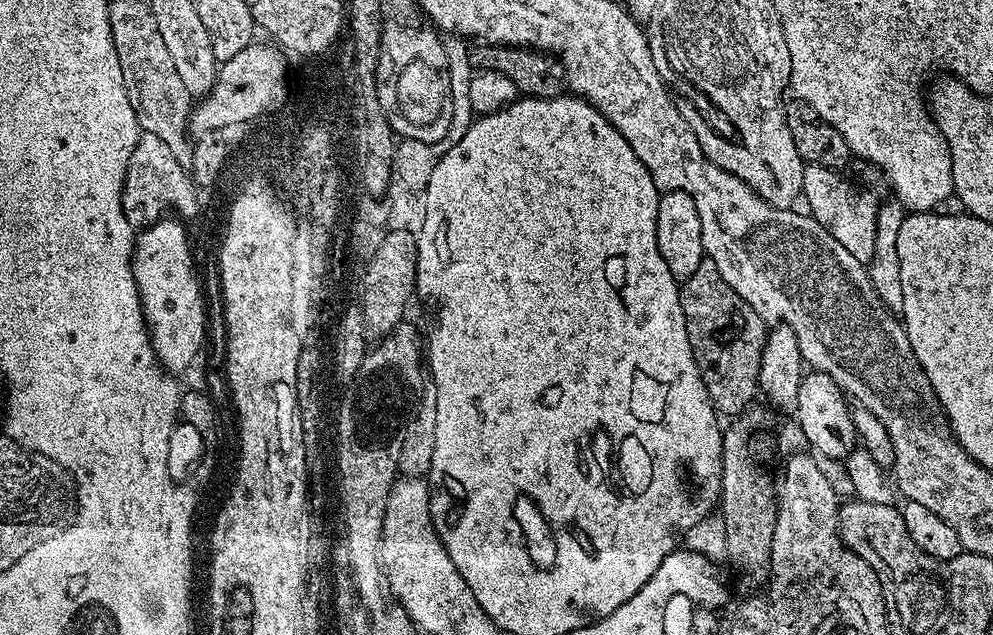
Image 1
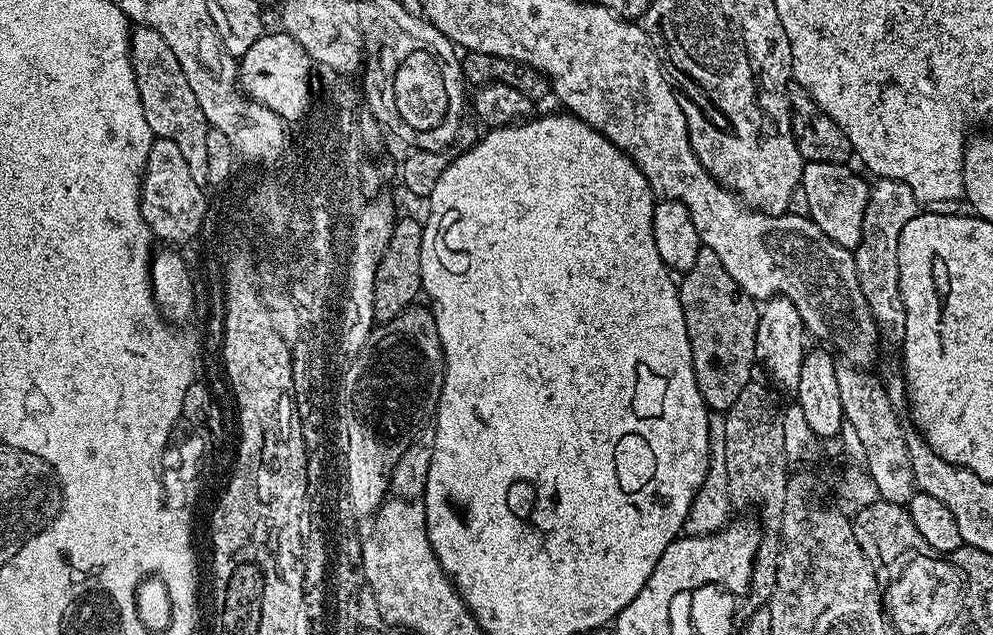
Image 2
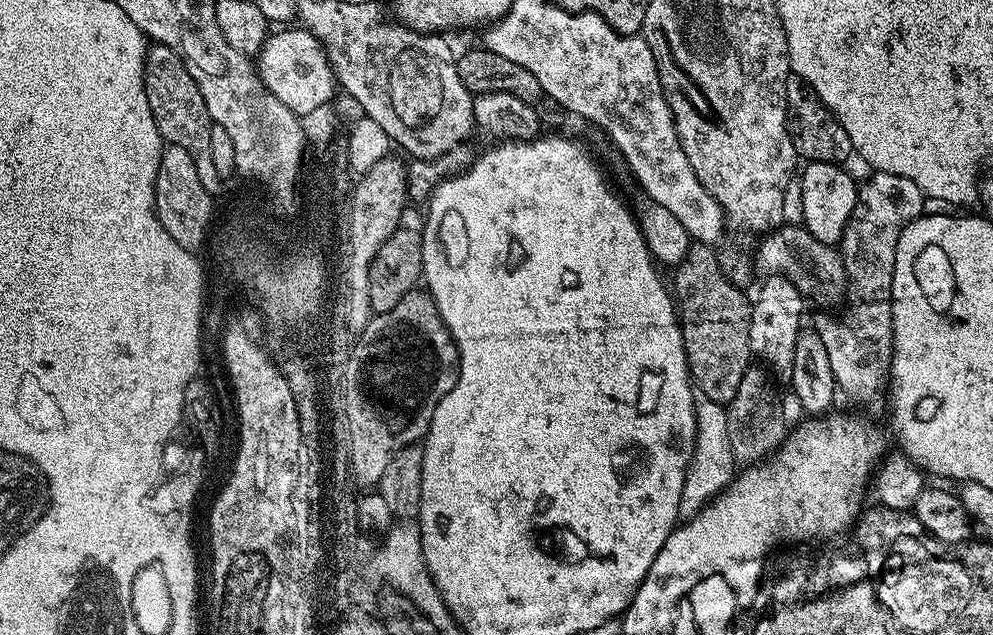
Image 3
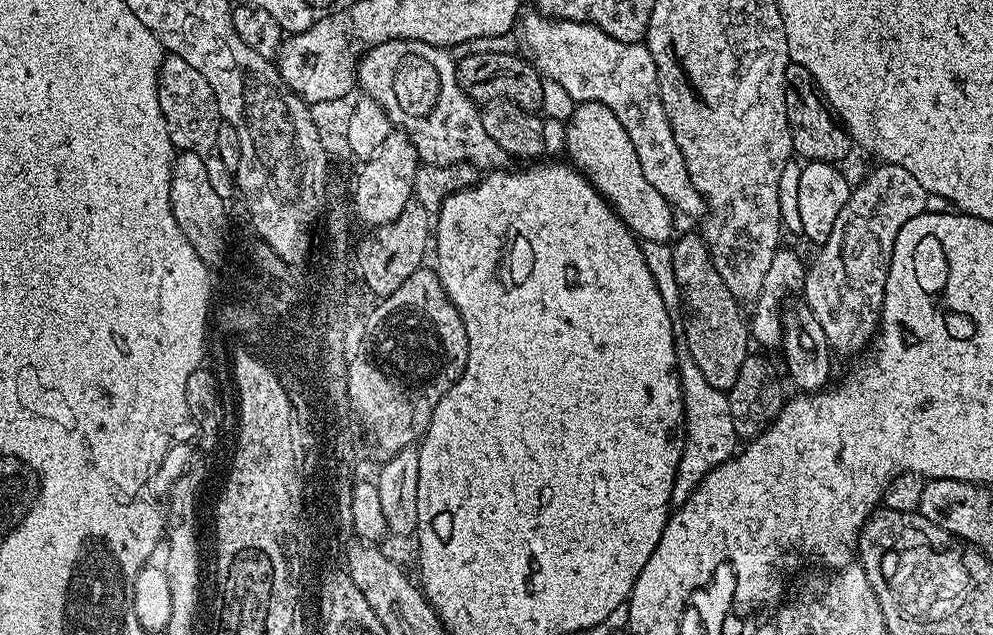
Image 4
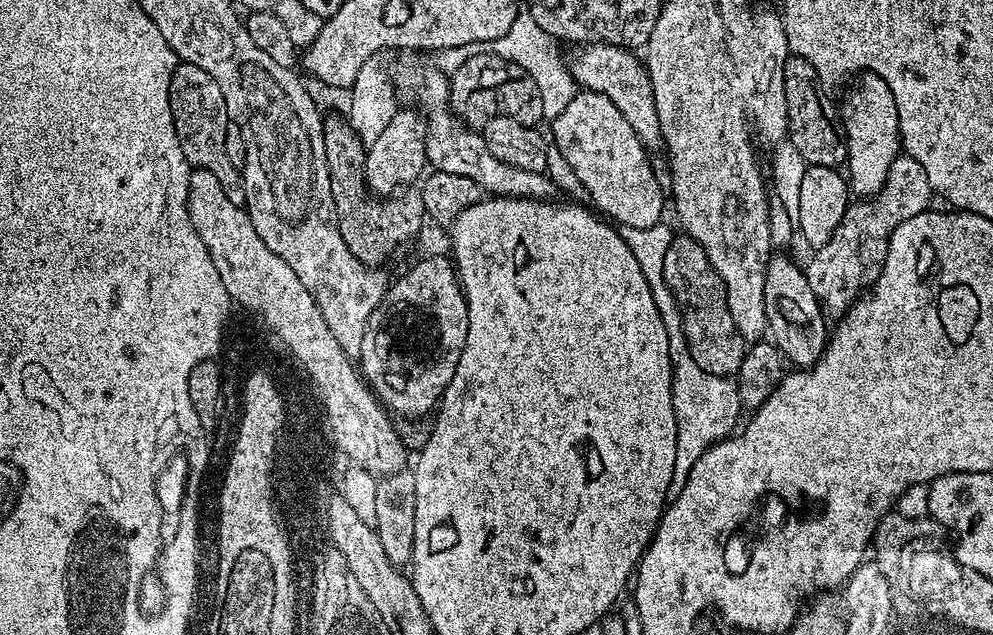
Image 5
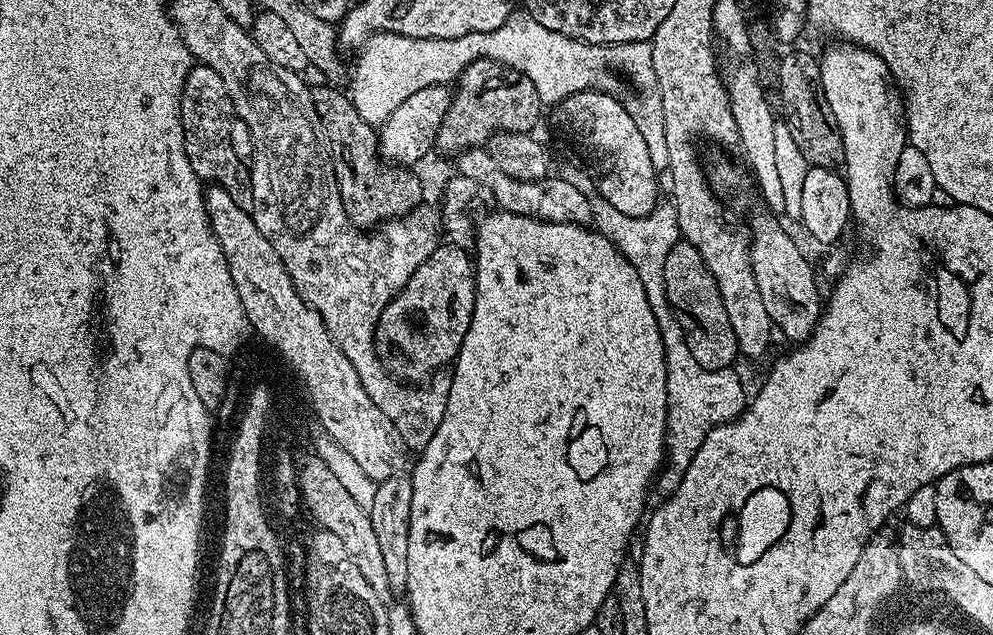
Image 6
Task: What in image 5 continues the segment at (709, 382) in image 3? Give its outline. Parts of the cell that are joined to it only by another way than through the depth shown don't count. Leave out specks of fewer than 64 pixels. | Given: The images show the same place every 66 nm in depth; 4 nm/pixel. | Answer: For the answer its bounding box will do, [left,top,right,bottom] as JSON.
[664,234,746,377]

